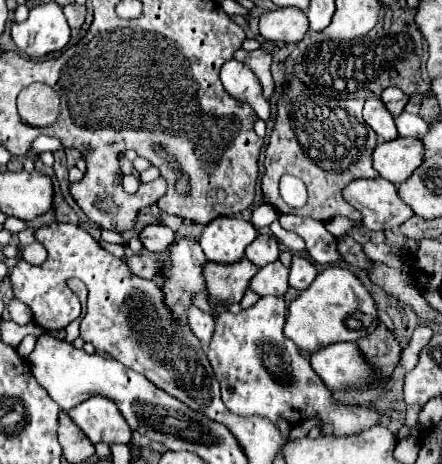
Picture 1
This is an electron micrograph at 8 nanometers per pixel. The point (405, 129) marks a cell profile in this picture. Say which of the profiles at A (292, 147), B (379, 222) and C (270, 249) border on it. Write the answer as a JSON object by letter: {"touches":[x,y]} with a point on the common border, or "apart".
{"A":"apart","B":"apart","C":"apart"}

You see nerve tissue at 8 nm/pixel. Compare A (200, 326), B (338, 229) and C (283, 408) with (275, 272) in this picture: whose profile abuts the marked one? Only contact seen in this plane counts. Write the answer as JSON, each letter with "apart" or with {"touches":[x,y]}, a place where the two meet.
{"A":"apart","B":"apart","C":{"touches":[271,295]}}

